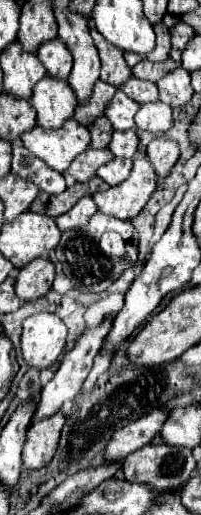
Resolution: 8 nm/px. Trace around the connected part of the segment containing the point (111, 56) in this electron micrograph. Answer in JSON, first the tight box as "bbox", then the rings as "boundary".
{"bbox":[91,24,131,88],"boundary":[[[95,24],[91,26],[91,36],[97,44],[99,50],[99,58],[101,58],[101,80],[113,84],[115,88],[119,88],[119,84],[123,84],[129,76],[131,76],[131,68],[127,66],[121,48],[109,44],[95,28]]]}

